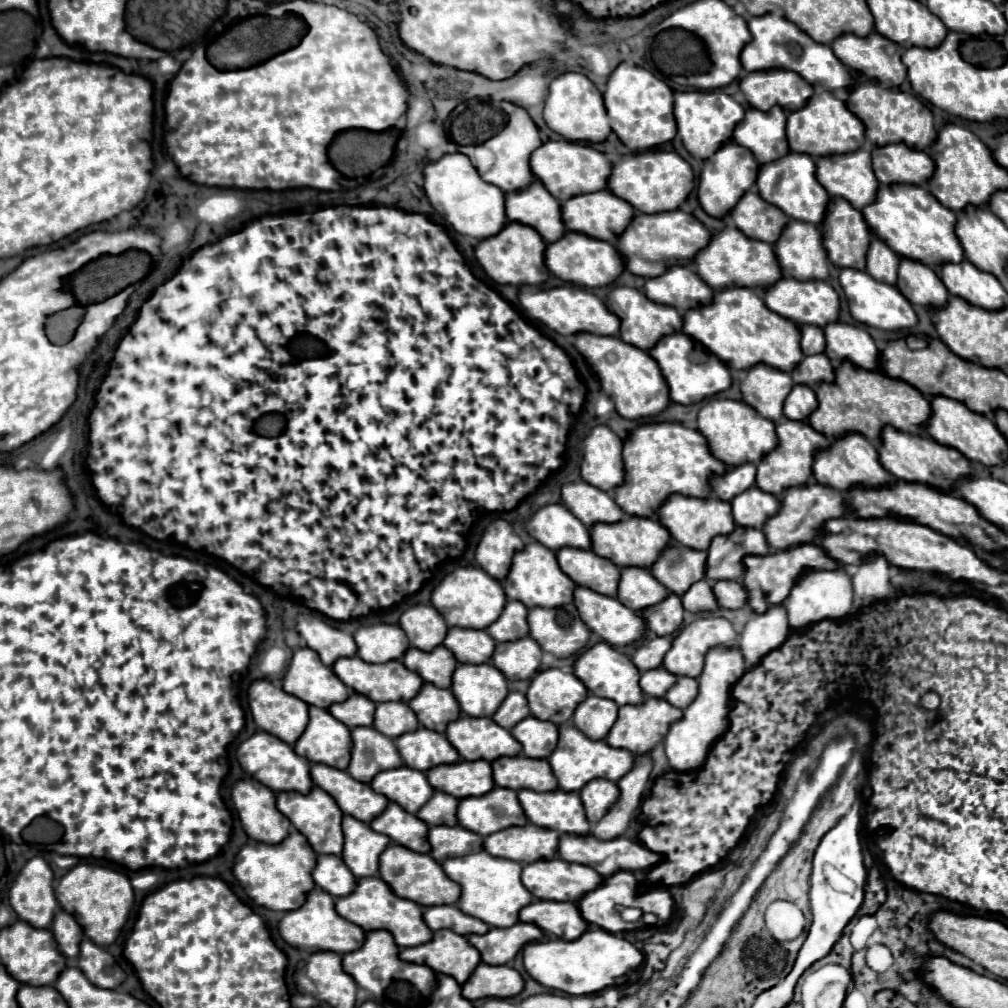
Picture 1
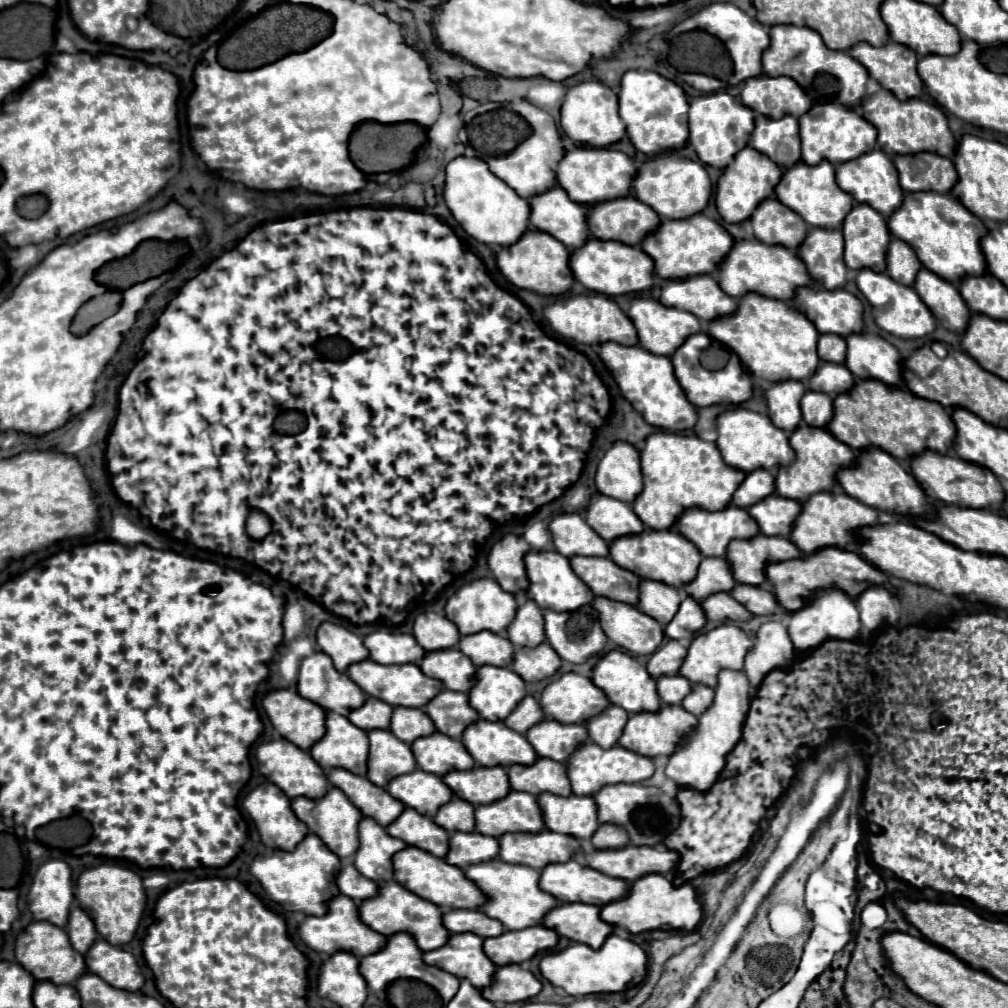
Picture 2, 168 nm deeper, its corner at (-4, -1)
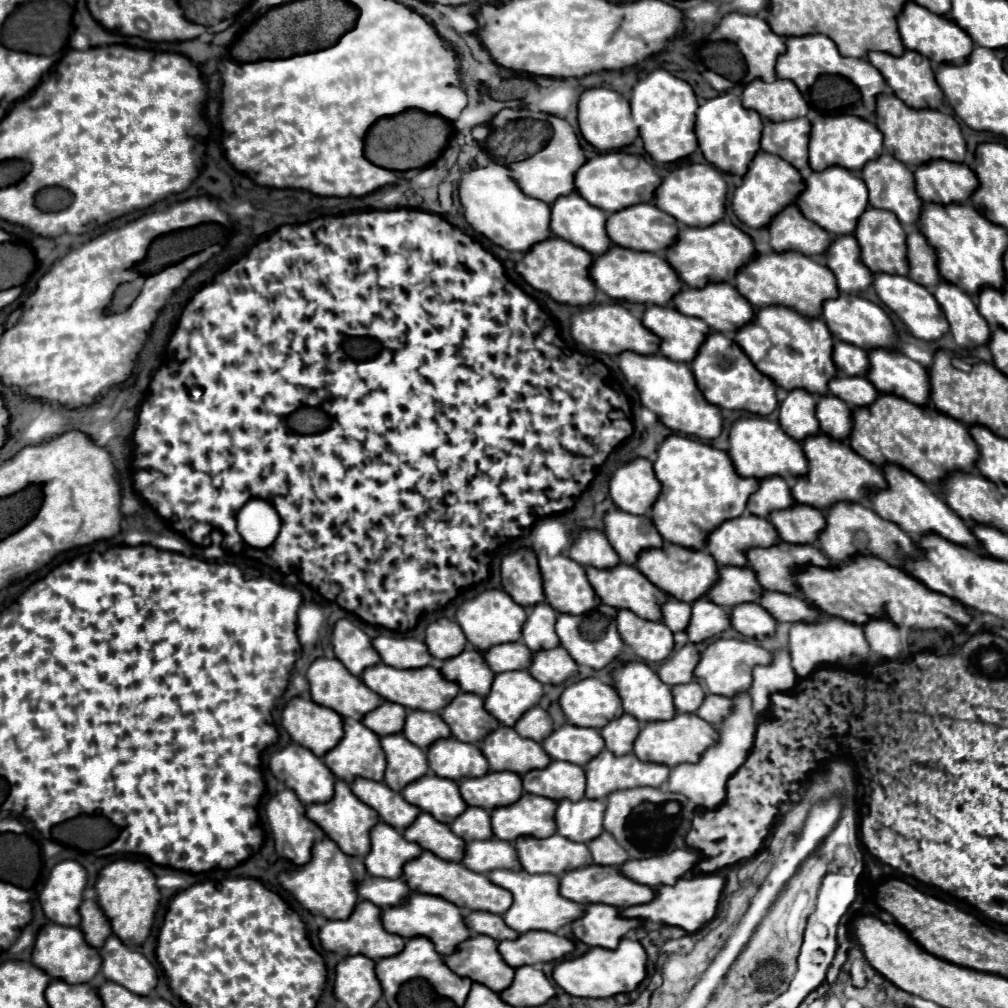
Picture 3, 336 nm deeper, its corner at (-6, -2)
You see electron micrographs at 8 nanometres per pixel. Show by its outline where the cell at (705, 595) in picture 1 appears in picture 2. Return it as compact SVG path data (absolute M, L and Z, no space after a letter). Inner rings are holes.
M714 593L702 601L704 613L710 621L750 621L752 615L728 593Z

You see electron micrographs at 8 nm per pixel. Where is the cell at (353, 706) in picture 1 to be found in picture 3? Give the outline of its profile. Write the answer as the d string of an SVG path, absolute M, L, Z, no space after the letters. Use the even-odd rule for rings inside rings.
M382 702L378 708L368 712L362 722L372 732L380 736L388 736L388 734L400 732L400 724L404 724L404 716L406 716L404 706L394 704L394 702Z

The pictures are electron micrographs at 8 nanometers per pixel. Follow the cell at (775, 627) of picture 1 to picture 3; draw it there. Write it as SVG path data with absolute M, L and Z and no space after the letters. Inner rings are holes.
M786 648L772 652L772 662L766 666L756 666L752 676L754 680L750 686L750 698L758 714L768 714L770 694L792 690L798 680Z

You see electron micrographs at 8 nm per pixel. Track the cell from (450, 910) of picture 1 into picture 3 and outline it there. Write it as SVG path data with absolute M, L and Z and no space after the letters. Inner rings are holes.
M470 912L464 918L466 926L474 932L474 934L486 934L494 940L514 940L518 936L516 930L508 928L502 920L502 916L492 914L492 912Z

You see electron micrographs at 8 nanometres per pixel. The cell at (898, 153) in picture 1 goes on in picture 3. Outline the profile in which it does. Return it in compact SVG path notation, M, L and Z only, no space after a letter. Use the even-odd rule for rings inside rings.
M930 160L914 170L916 192L924 202L964 202L976 190L976 174L970 166L950 160Z

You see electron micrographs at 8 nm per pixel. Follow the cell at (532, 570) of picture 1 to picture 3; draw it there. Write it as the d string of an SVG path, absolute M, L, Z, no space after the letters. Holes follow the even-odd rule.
M538 552L538 566L544 582L546 602L556 612L584 614L600 604L594 588L590 586L584 566L564 554L548 556Z

